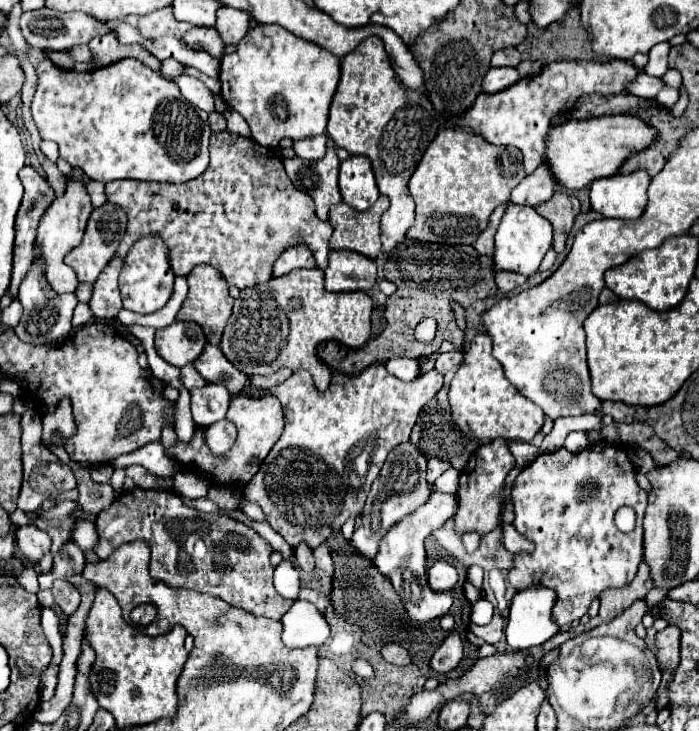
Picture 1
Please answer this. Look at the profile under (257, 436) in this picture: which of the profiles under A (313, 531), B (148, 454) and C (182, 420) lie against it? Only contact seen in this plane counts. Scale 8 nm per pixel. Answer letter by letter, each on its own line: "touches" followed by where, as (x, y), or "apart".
A: touches (274, 444)
B: touches (169, 455)
C: touches (189, 441)

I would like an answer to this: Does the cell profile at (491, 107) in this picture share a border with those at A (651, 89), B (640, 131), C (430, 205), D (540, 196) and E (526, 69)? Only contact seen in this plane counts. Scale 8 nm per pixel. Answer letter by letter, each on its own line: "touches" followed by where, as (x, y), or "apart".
A: touches (632, 82)
B: touches (545, 142)
C: touches (495, 144)
D: touches (536, 168)
E: touches (534, 74)

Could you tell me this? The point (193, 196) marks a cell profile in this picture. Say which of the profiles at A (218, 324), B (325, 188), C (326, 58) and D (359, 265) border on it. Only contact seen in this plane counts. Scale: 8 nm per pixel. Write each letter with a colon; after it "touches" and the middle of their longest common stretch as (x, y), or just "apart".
A: touches (211, 266)
B: touches (302, 192)
C: touches (258, 142)
D: touches (328, 260)

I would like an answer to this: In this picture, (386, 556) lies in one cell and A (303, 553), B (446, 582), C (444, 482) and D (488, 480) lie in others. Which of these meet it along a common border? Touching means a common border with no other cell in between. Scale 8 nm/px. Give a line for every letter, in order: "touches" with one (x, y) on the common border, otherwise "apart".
A: apart
B: touches (430, 586)
C: touches (444, 492)
D: touches (457, 505)

